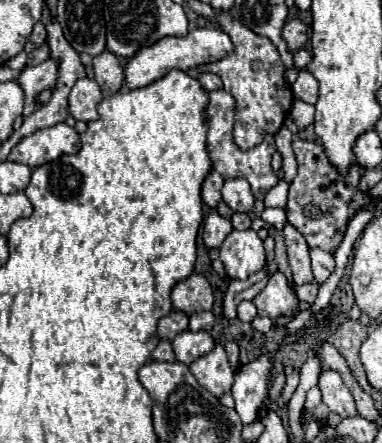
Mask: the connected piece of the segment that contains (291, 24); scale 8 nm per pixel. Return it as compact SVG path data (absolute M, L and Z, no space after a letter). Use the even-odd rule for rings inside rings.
M290 19L290 21L286 21L282 37L286 39L286 43L288 43L288 47L290 47L292 53L298 51L298 49L302 49L306 45L306 41L308 41L308 33L306 31L308 29L302 23L302 19Z

